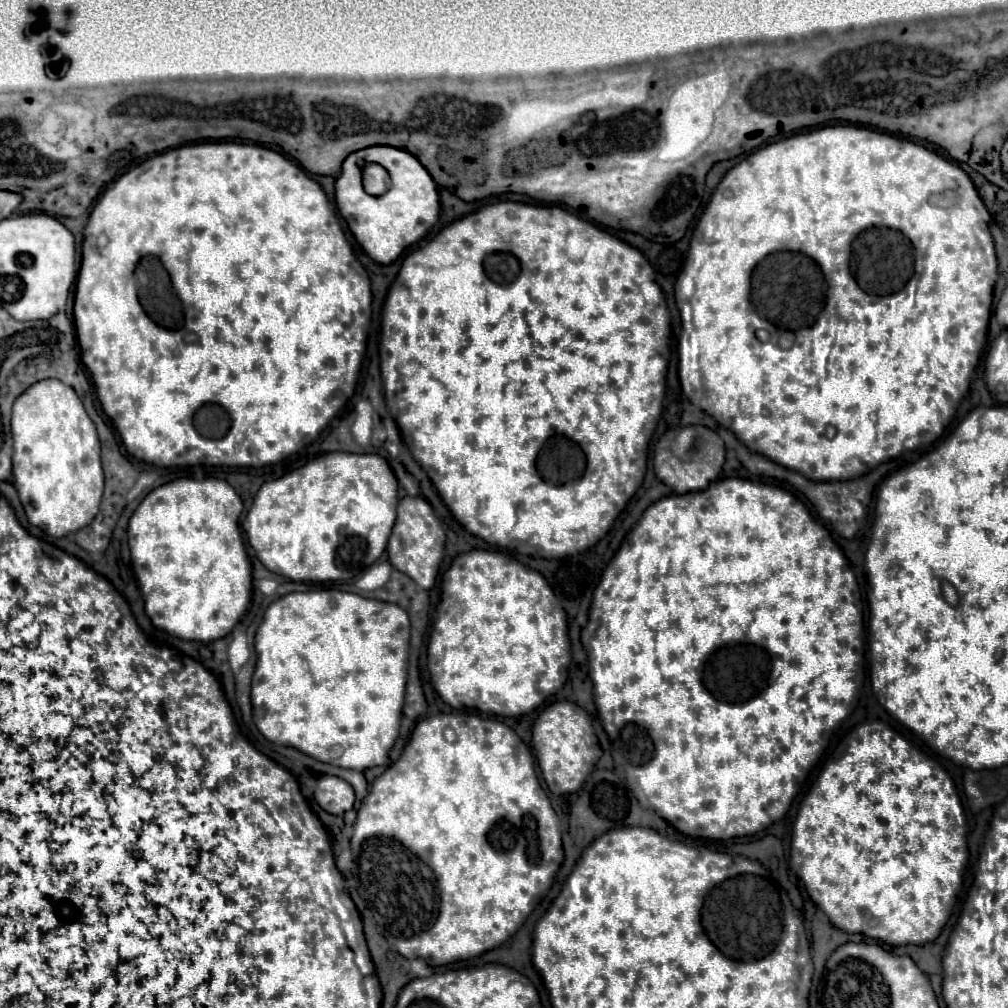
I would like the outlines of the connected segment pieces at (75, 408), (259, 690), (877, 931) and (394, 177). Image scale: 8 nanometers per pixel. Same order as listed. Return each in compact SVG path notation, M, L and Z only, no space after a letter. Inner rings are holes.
M45 379L31 385L13 405L11 429L13 429L13 485L25 507L29 523L53 537L65 537L69 533L87 527L99 511L103 495L103 469L101 469L101 445L95 425L89 419L77 393L57 379Z
M321 589L321 591L305 591L305 593L287 593L281 599L273 601L263 617L263 623L255 635L255 649L257 649L257 669L253 673L253 689L251 689L251 703L253 703L253 723L273 743L295 747L305 755L311 755L323 763L365 771L377 765L385 765L389 751L399 735L399 721L405 697L405 681L407 681L407 649L409 649L409 617L407 613L395 603L381 603L377 599L365 599L355 593L345 593L337 589Z
M879 721L859 725L851 732L843 753L835 755L825 765L825 769L817 777L815 785L811 787L807 797L801 801L797 817L799 817L799 823L795 821L795 825L793 825L791 863L789 865L791 865L793 873L803 881L813 903L817 903L821 907L821 911L829 917L829 921L837 929L847 931L847 933L861 933L861 935L867 935L871 939L877 939L881 943L895 945L895 947L909 945L909 943L923 945L923 943L935 941L939 937L941 929L949 921L951 909L953 909L957 893L961 889L961 875L963 875L963 867L968 860L968 849L965 839L966 819L960 798L951 777L937 761L923 755L919 749L915 749L911 743L907 743L899 733L895 733L891 727L887 727Z
M387 145L367 147L345 159L343 171L335 183L335 201L357 243L373 261L381 265L397 261L407 247L423 239L440 215L438 187L427 169L411 153ZM361 163L379 163L389 171L391 189L385 195L373 197L365 193L361 185Z

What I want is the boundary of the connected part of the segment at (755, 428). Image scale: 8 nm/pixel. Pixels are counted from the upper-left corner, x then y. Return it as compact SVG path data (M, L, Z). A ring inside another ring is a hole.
M833 125L811 129L809 133L799 133L757 149L731 171L727 171L727 175L717 185L694 230L686 260L675 283L676 311L670 311L670 314L672 330L678 341L678 372L683 394L697 407L701 401L704 411L715 417L719 425L735 433L737 439L751 451L761 453L811 481L857 479L875 469L879 463L901 455L903 451L917 450L921 445L931 445L936 441L933 444L935 447L943 429L951 423L959 401L967 393L971 375L986 353L983 350L988 341L993 290L997 281L997 255L987 225L989 219L991 215L987 207L977 195L969 175L961 167L945 161L929 149L923 153L923 145L897 139L881 131ZM799 251L807 253L807 257L815 259L819 265L807 265L807 261L799 257ZM757 329L769 331L769 341L761 343L755 337ZM829 425L835 429L831 439L825 435Z

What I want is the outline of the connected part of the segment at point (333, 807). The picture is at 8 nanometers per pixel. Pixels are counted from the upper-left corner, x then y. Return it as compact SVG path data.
M323 775L315 789L315 801L327 813L343 815L345 811L353 809L355 793L347 781L333 775Z

